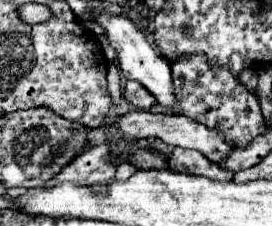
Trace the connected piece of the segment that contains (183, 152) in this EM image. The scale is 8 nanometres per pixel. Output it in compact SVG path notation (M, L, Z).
M180 147L174 149L174 153L170 155L170 169L176 173L204 175L204 177L216 179L216 181L230 181L234 177L232 171L218 167L216 163L206 159L202 153L190 151L190 149L180 149Z

